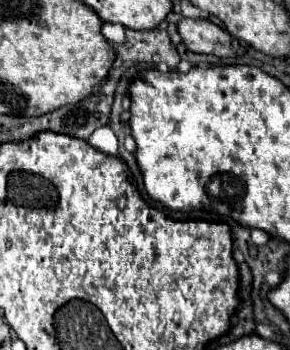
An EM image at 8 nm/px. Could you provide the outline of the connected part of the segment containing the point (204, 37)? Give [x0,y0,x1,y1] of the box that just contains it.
[177,18,245,58]

